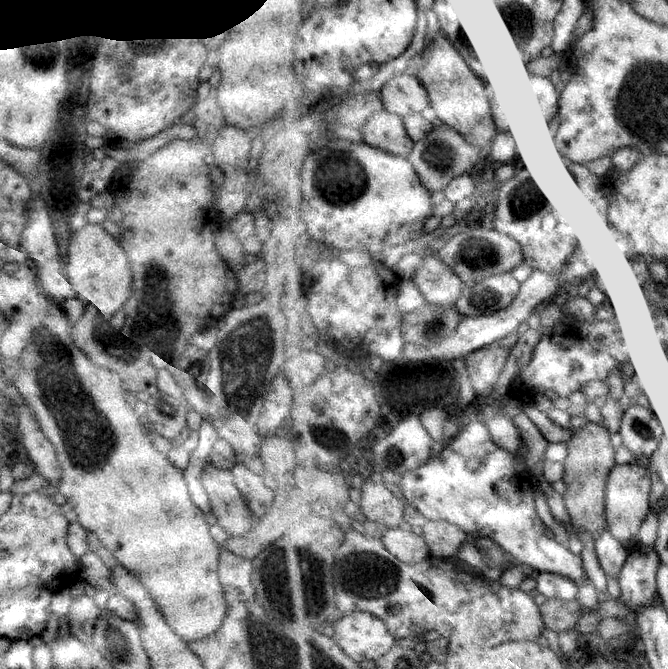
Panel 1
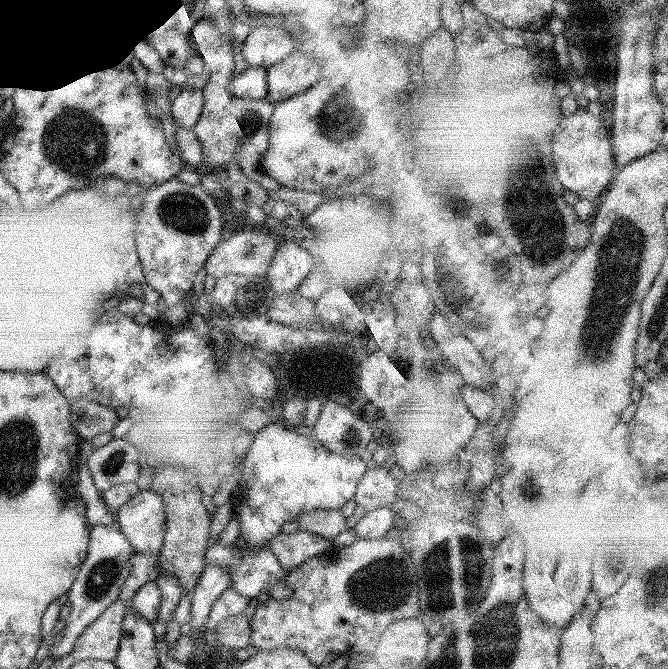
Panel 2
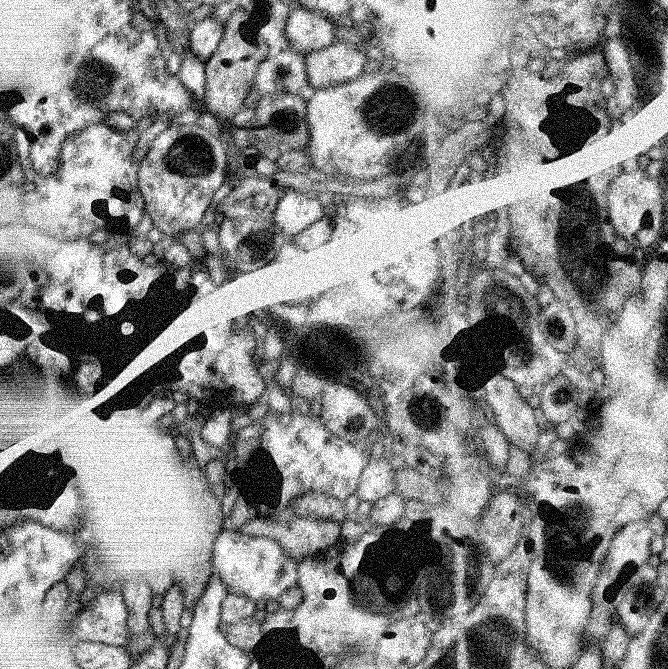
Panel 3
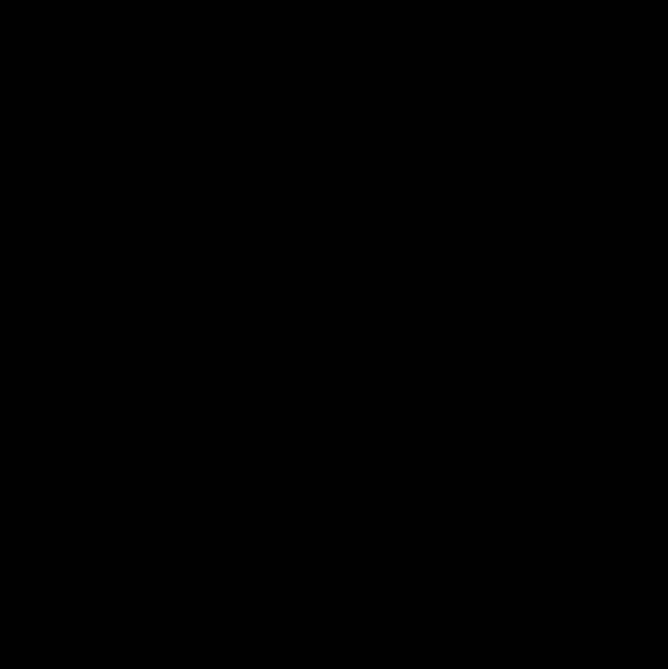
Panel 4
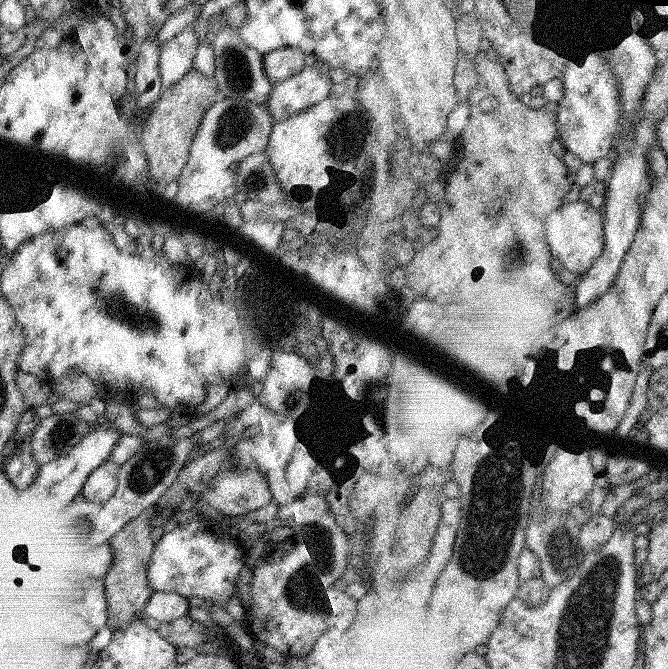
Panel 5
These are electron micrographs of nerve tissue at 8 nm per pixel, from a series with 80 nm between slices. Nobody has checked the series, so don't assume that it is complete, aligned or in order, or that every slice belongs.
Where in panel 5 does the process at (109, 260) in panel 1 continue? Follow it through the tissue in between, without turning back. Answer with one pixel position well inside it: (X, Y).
(577, 235)

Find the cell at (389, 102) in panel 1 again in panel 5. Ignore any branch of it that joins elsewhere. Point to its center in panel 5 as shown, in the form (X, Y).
(282, 63)

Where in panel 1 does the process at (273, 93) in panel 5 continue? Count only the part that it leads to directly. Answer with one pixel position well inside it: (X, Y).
(387, 131)

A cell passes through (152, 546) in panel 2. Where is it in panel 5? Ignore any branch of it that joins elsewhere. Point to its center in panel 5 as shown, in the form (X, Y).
(100, 487)

